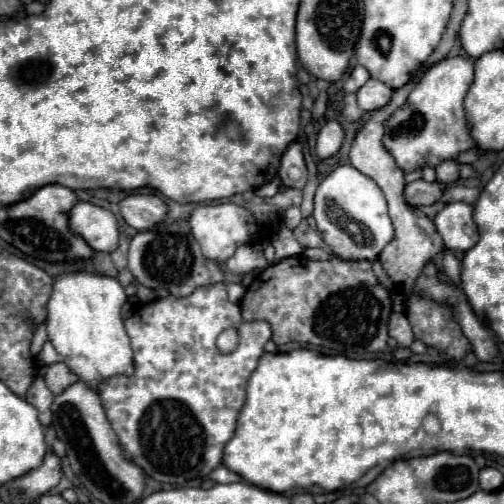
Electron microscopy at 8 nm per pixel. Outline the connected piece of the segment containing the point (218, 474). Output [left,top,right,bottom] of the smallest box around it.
[210,465,242,483]

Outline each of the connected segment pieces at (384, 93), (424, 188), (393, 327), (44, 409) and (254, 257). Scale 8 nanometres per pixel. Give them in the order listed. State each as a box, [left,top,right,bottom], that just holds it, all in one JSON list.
[[356,79,392,111],[404,179,442,207],[388,313,414,347],[26,375,54,425],[226,243,268,275]]

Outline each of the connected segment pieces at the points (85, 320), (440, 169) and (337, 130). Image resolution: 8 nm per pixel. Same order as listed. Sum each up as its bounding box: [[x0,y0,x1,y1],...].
[[46,271,132,389],[436,161,458,183],[316,121,344,159]]

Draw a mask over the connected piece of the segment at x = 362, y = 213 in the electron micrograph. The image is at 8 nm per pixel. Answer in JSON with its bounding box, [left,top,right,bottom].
[314,165,394,261]

